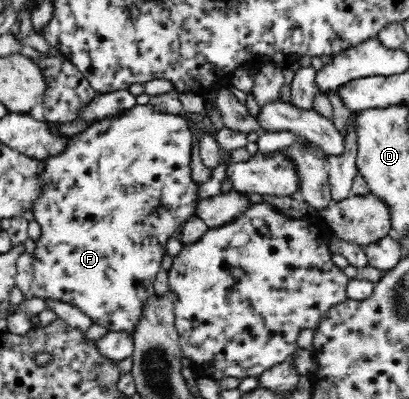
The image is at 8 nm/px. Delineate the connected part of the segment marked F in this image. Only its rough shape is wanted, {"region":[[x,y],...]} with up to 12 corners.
{"region":[[150,103],[40,159],[30,292],[132,334],[200,200]]}

